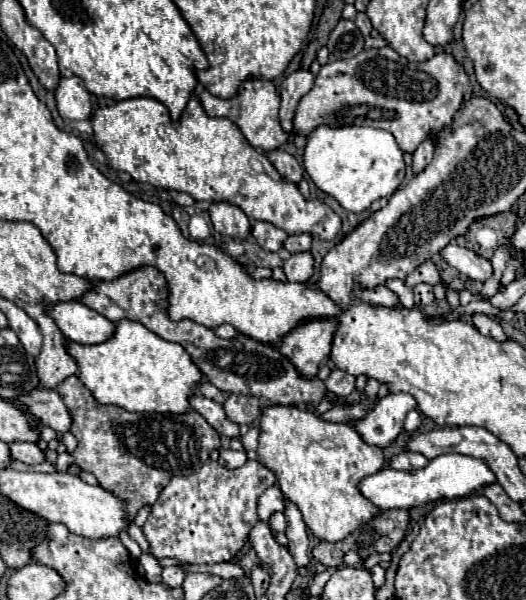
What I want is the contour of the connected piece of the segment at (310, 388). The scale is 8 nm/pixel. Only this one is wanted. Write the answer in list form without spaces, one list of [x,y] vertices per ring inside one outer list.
[[[141,267],[113,281],[91,281],[91,289],[85,291],[79,301],[89,309],[101,313],[109,321],[117,323],[121,319],[131,319],[145,325],[149,331],[159,335],[165,341],[179,343],[193,359],[193,363],[201,369],[201,373],[221,391],[225,393],[241,393],[263,397],[275,405],[319,405],[323,401],[323,393],[327,393],[321,379],[303,379],[295,367],[279,353],[277,345],[263,345],[245,335],[237,335],[233,339],[219,339],[211,329],[197,325],[193,321],[171,321],[167,317],[167,289],[165,277],[153,267]]]

